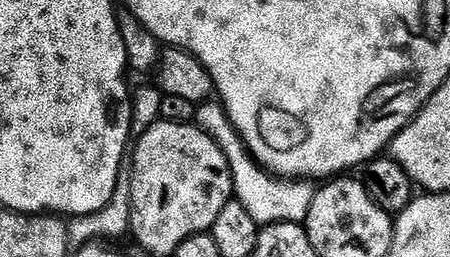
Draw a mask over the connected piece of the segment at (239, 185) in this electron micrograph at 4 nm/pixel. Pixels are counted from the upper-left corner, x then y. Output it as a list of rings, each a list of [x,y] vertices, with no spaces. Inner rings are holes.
[[[210,100],[200,103],[197,107],[195,125],[207,136],[211,136],[219,144],[223,156],[227,156],[227,164],[233,169],[233,192],[235,201],[247,208],[251,220],[255,220],[258,227],[270,226],[276,222],[304,223],[307,212],[311,212],[311,200],[315,193],[315,186],[309,180],[286,180],[274,176],[261,163],[256,162],[245,147],[245,142],[239,132],[231,124],[224,105],[220,101]]]

